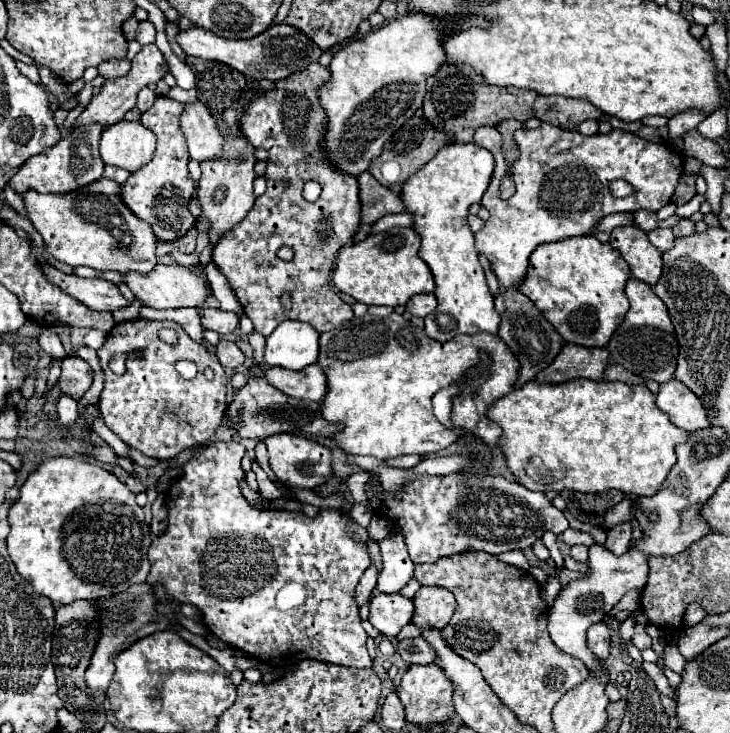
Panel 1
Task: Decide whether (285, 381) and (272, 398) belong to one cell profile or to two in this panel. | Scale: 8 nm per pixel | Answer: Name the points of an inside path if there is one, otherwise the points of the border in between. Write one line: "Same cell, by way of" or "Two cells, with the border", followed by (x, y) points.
Two cells, with the border (262, 373), (267, 382), (283, 392), (283, 394), (287, 394), (291, 398), (320, 403)

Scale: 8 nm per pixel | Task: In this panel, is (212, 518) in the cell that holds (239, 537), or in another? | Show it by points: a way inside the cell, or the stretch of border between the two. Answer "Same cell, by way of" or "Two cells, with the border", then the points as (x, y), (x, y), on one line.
Same cell, by way of (227, 528)

